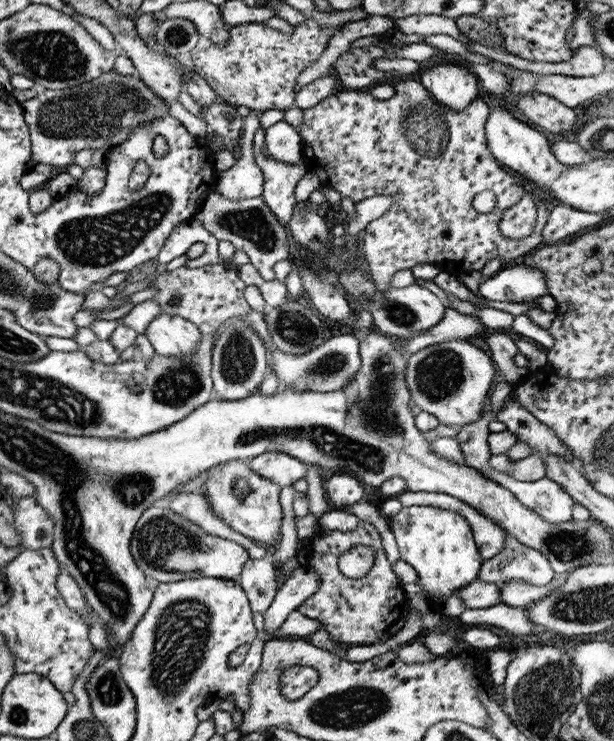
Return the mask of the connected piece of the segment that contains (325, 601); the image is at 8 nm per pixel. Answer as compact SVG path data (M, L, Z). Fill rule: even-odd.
M367 520L357 522L357 526L349 532L339 530L318 529L306 540L304 549L308 557L308 566L319 577L319 586L294 610L305 618L315 619L323 624L331 640L356 645L375 643L381 634L392 624L404 618L409 604L403 592L403 584L397 580L390 570L390 563L385 559L381 536L373 524ZM361 544L373 548L374 562L367 575L361 578L347 578L339 573L337 560L351 546Z

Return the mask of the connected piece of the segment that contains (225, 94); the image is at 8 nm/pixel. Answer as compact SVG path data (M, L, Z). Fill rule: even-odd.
M310 19L301 26L292 27L289 34L261 23L244 23L229 27L229 38L223 42L225 46L211 43L203 50L189 53L185 59L203 75L220 102L261 113L269 108L289 109L294 106L295 79L305 66L319 57L335 30L339 27L319 29Z

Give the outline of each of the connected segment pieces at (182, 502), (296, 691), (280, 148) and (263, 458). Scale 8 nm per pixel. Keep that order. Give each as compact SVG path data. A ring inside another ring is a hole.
M202 492L176 494L172 499L169 499L169 502L166 502L165 507L185 518L186 521L201 527L207 534L231 540L241 545L247 550L246 552L251 560L260 560L271 553L269 548L255 544L221 521L211 511L210 505Z
M293 664L279 672L279 693L286 700L297 700L317 681L318 674L313 668Z
M278 121L264 131L263 152L267 156L289 165L297 165L303 160L302 142L299 133L283 121Z
M267 452L248 460L248 470L280 488L293 485L307 474L307 466L282 453Z

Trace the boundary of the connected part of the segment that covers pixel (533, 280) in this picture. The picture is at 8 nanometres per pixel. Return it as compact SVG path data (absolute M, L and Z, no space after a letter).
M512 263L512 266L499 268L496 273L478 283L478 293L481 297L501 302L529 302L547 294L545 275L537 267Z

